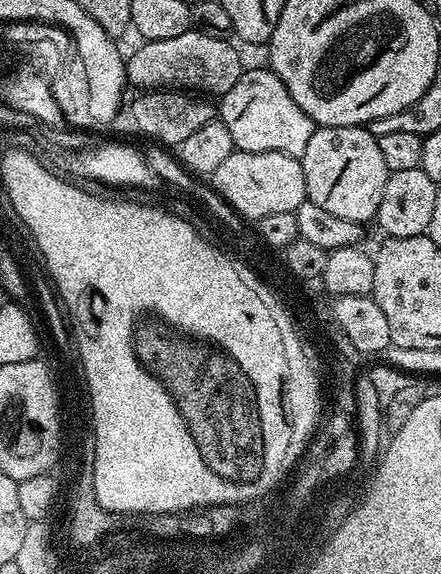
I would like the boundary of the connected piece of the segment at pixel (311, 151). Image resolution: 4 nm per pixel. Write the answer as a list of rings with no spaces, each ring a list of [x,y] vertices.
[[[317,127],[310,134],[310,142],[306,142],[306,150],[298,159],[306,182],[306,199],[314,202],[314,206],[322,206],[322,210],[327,210],[329,214],[337,218],[350,218],[350,222],[358,222],[362,226],[367,225],[367,220],[375,221],[378,202],[382,202],[382,190],[386,190],[390,173],[378,150],[376,137],[371,136],[367,127]]]

